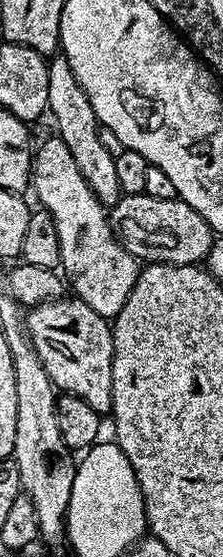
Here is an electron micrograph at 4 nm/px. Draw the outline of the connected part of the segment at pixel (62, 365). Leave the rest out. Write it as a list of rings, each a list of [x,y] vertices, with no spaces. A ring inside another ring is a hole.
[[[63,296],[57,301],[29,307],[26,333],[44,364],[44,372],[63,395],[79,397],[101,416],[112,411],[112,360],[114,331],[111,323],[78,298]]]

